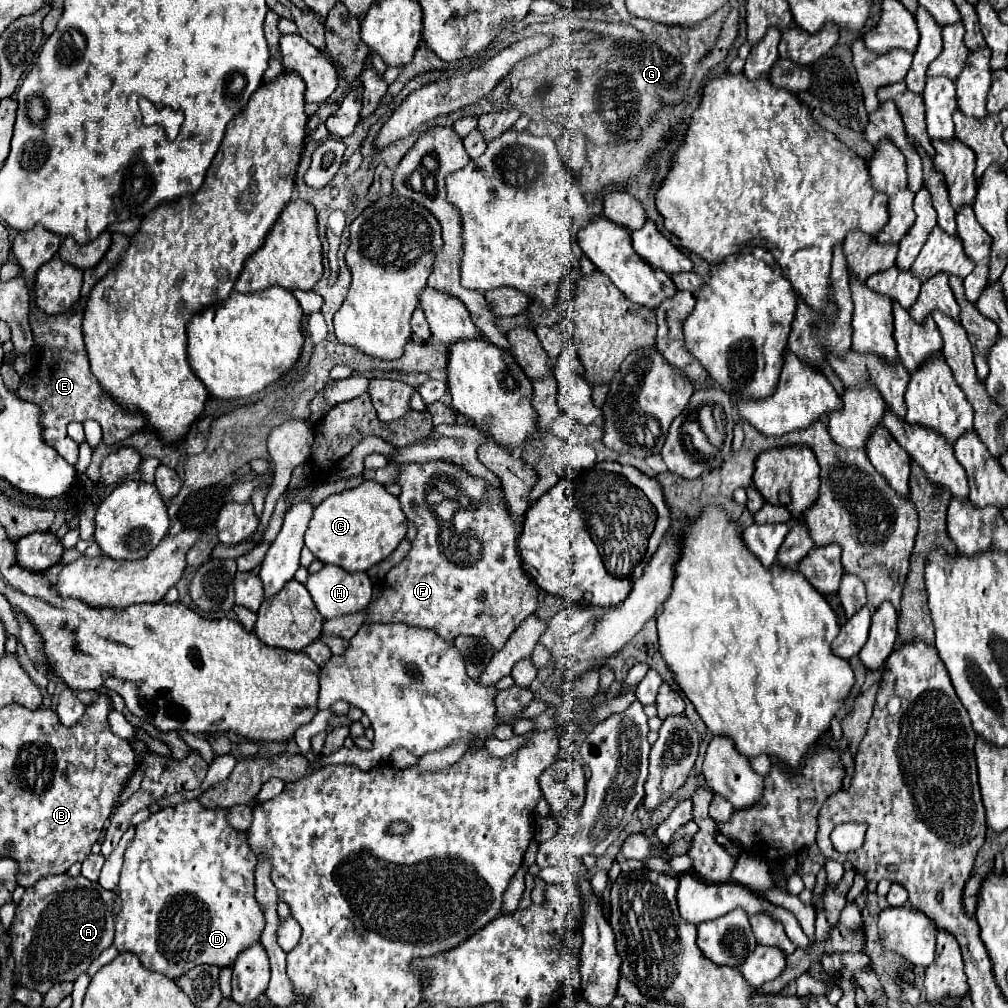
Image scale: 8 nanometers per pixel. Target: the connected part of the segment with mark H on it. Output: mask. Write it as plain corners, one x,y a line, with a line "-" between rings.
330,564
310,574
306,588
324,620
360,612
372,596
372,582
366,572
346,572

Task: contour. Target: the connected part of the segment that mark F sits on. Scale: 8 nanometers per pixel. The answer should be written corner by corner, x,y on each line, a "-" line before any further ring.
412,462
398,468
396,484
400,486
400,504
408,520
418,528
412,548
404,560
386,574
382,596
370,606
366,622
404,622
410,626
430,628
438,636
452,640
458,636
482,636
494,650
502,650
510,634
534,614
538,600
538,586
526,578
516,554
514,522
506,514
506,500
500,490
486,486
482,478
470,478
466,472
450,462

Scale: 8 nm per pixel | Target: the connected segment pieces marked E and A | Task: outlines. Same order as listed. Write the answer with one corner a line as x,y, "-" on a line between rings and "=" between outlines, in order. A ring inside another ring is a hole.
34,306
30,310
30,328
34,334
34,346
40,350
38,362
34,368
32,382
20,382
20,388
16,390
18,398
24,398
28,402
34,402
40,406
40,422
42,422
42,438
70,464
76,464
78,460
78,444
68,436
66,426
68,422
84,422
84,420
96,420
102,428
102,442
112,446
134,432
142,430
146,426
146,416
140,412
126,410
110,394
106,394
100,386
100,382
90,372
90,362
86,354
86,346
82,340
82,312
66,312
58,316
48,316
=
46,876
46,882
38,880
34,886
26,888
20,904
16,906
14,922
8,930
10,934
10,954
14,956
14,972
20,976
18,984
38,990
40,994
46,994
48,988
52,988
58,982
76,980
80,974
88,970
88,966
100,956
102,950
106,950
114,940
114,914
112,914
112,902
114,892
104,890
98,886
82,886
82,876

